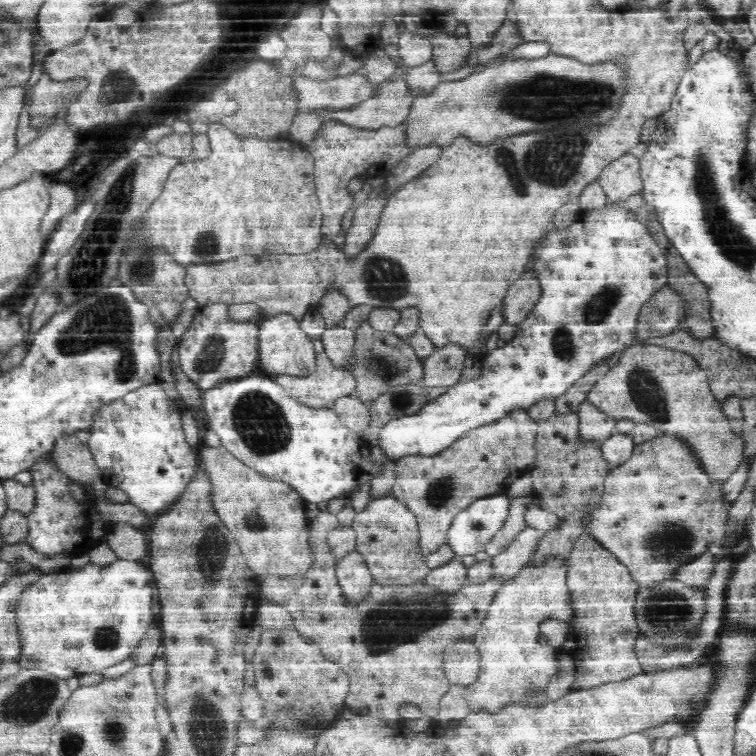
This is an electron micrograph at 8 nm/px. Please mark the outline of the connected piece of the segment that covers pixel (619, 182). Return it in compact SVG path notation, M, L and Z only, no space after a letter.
M630 154L612 162L598 178L609 204L629 200L630 196L638 195L641 190L640 163L638 158Z

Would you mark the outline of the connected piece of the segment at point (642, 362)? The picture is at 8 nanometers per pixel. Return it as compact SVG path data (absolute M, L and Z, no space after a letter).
M653 341L632 343L624 348L620 358L601 379L593 382L587 392L586 402L598 410L618 419L630 419L638 423L648 423L661 432L684 435L698 451L704 467L712 477L726 480L746 458L746 441L731 436L728 419L721 412L721 403L709 394L709 388L702 369L686 354L656 346Z

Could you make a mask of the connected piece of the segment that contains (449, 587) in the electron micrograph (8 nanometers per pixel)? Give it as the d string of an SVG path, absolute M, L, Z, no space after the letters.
M455 556L440 568L430 570L423 580L428 585L455 593L468 582L468 572L468 566L464 564L462 557Z

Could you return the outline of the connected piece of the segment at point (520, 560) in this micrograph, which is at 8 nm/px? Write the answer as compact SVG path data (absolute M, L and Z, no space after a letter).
M530 525L521 530L506 552L494 556L494 576L512 578L531 564L543 536L541 531Z

